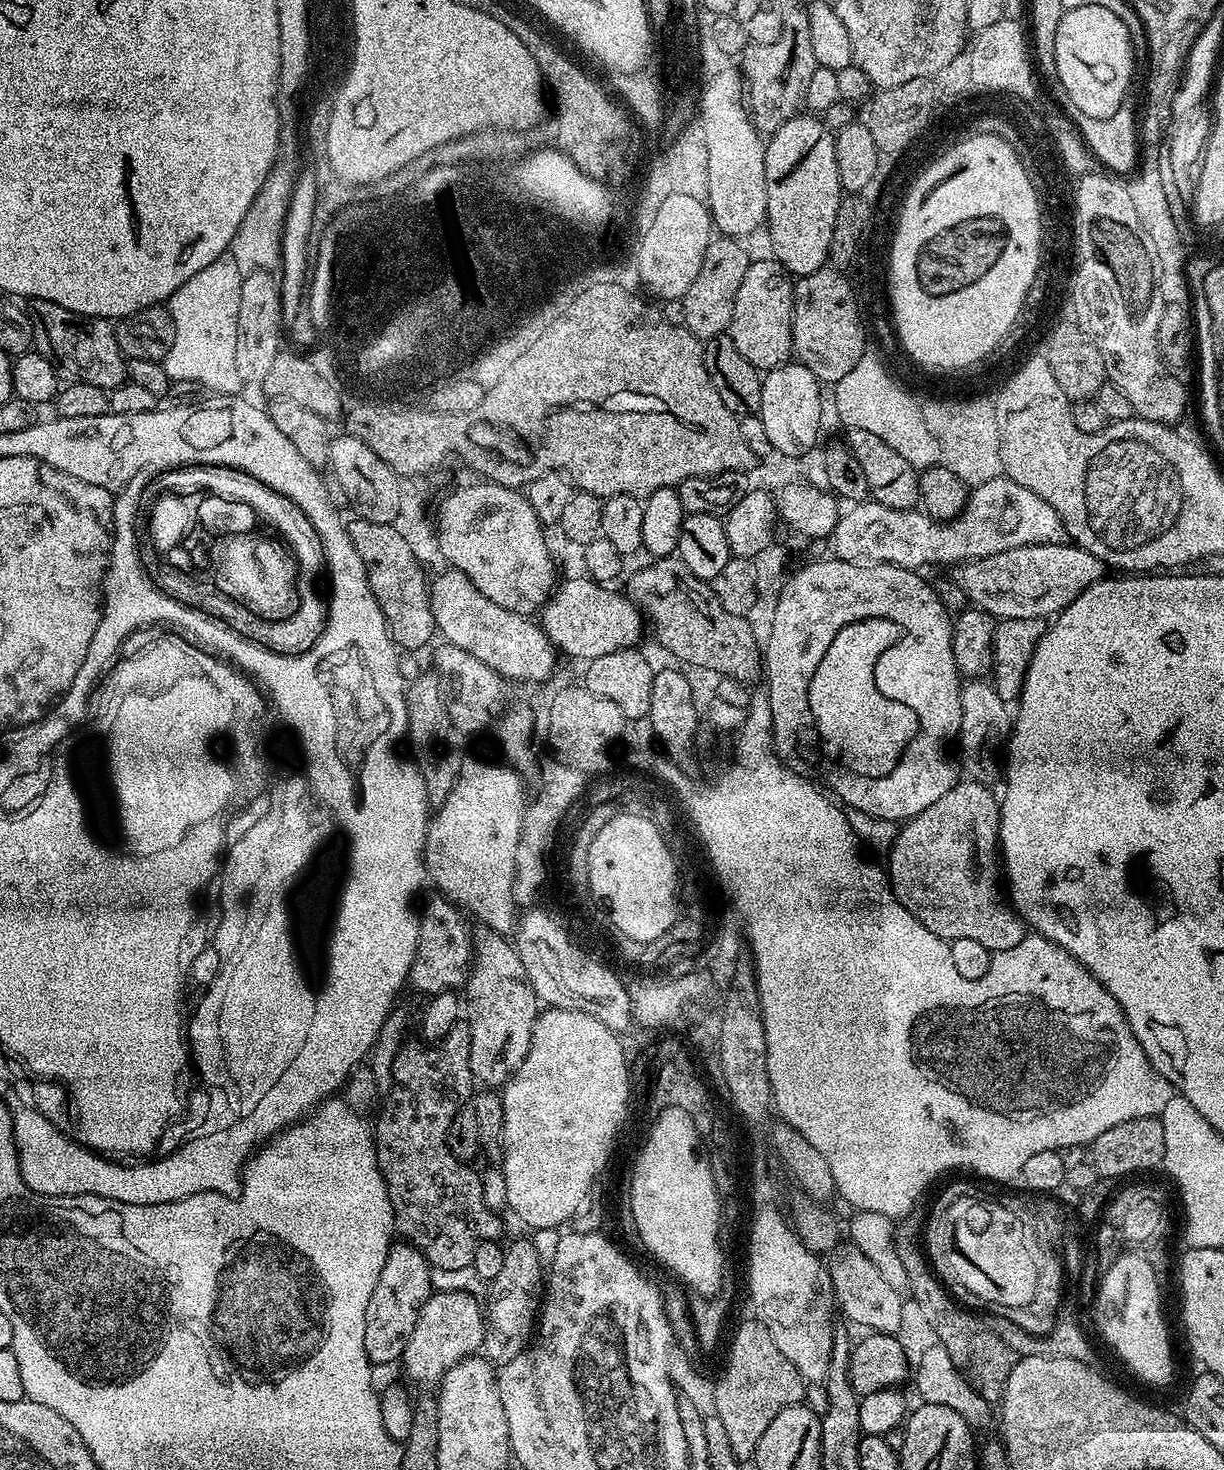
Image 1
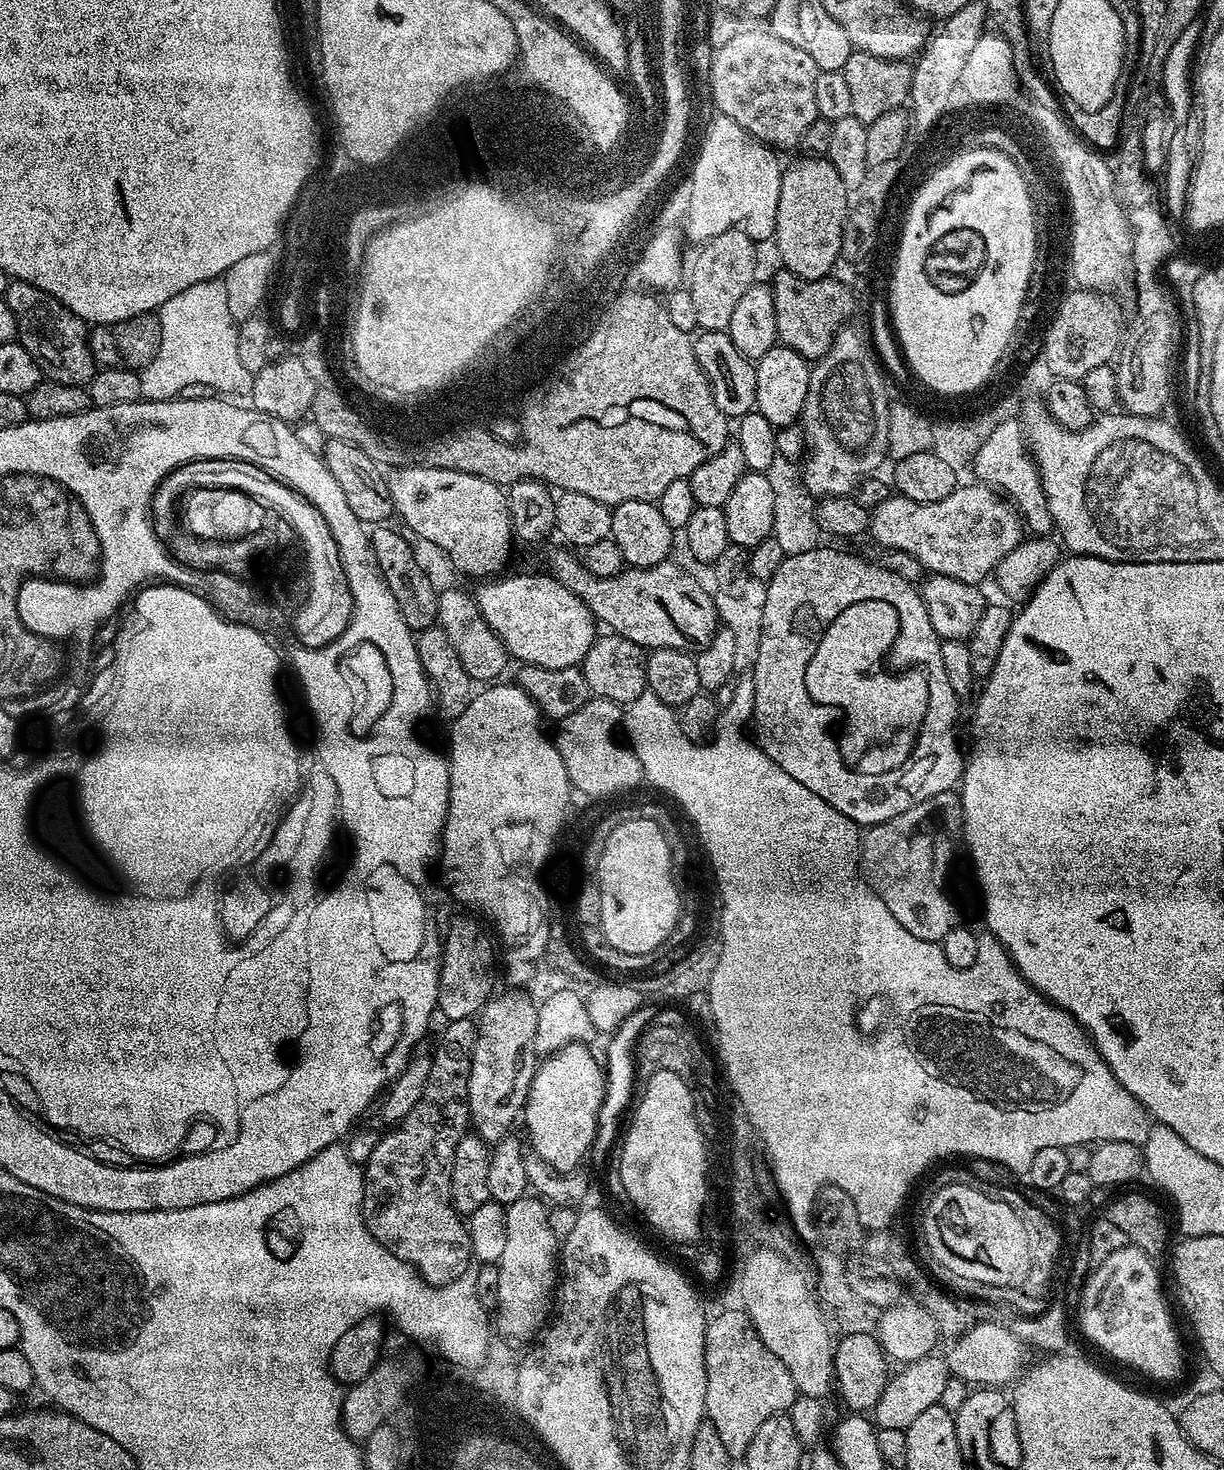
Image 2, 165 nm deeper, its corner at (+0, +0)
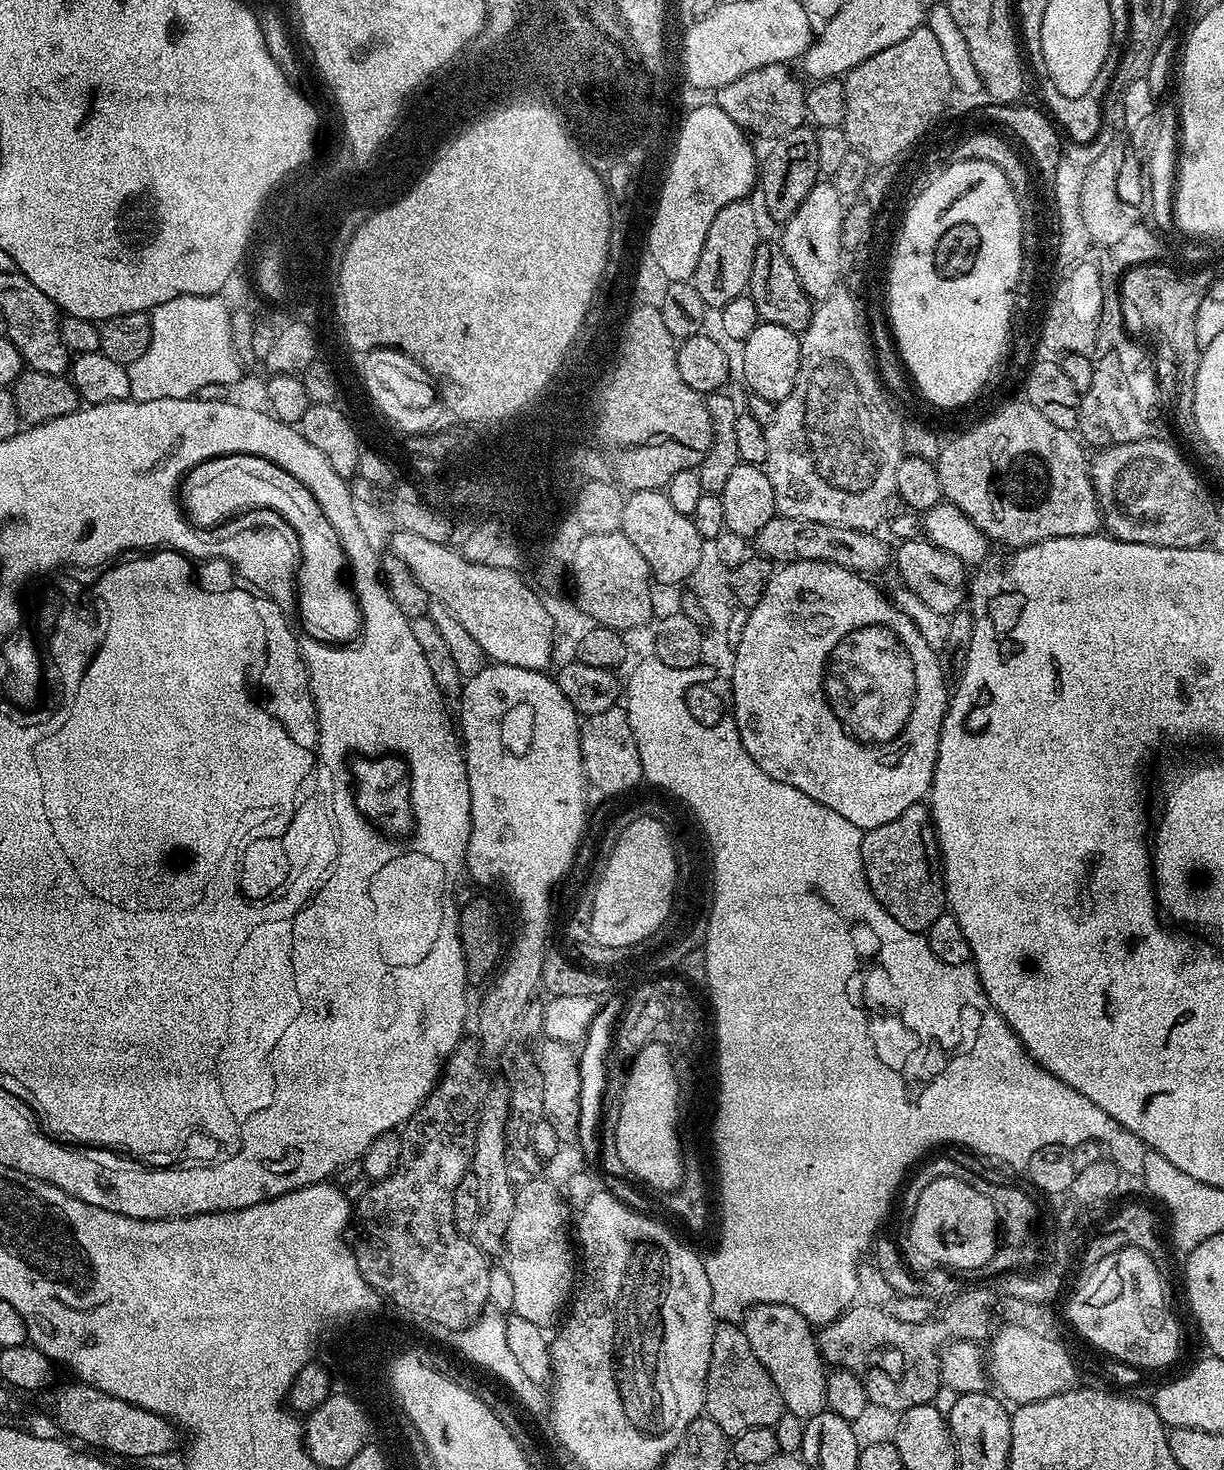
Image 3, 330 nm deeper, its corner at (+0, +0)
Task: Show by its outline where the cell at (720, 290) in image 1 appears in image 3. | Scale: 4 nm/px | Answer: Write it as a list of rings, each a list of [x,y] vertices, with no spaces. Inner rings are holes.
[[[744,200],[734,201],[719,210],[706,233],[705,245],[701,257],[693,272],[691,284],[697,288],[707,307],[719,310],[726,302],[745,295],[750,282],[750,266],[754,266],[756,248],[762,243],[760,224],[756,221],[756,212],[750,203]]]

